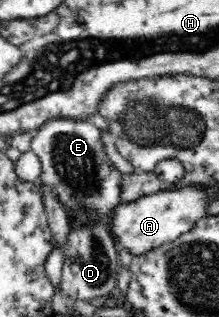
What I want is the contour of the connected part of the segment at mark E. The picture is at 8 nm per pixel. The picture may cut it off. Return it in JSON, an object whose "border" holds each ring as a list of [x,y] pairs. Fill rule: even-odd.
{"border":[[[59,118],[45,122],[34,134],[30,143],[30,149],[40,159],[42,172],[39,177],[40,186],[47,186],[51,192],[55,192],[57,202],[69,213],[72,223],[99,221],[103,217],[114,213],[114,209],[121,204],[122,175],[105,152],[105,146],[101,141],[101,133],[95,125],[87,121],[73,121],[73,119]]]}

